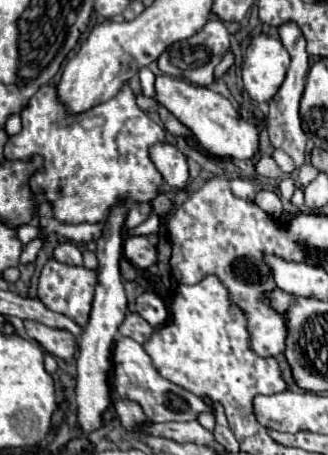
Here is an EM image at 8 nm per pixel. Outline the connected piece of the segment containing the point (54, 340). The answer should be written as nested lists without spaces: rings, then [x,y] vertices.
[[[26,319],[24,321],[24,327],[26,327],[26,333],[30,339],[38,341],[48,353],[64,359],[64,361],[72,361],[72,355],[74,355],[74,347],[76,347],[76,341],[74,337],[68,333],[68,331],[58,331],[58,329],[50,329],[38,321],[30,321]]]

